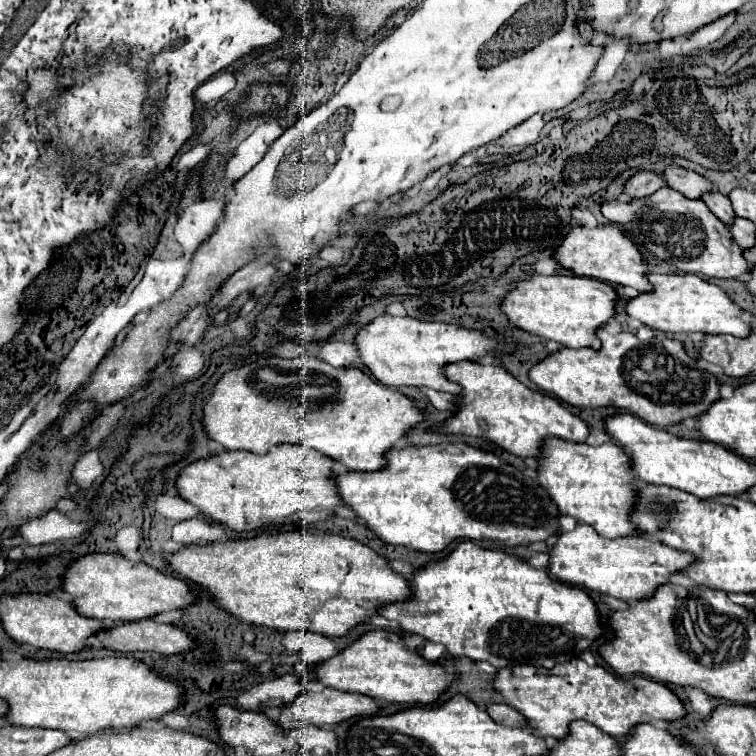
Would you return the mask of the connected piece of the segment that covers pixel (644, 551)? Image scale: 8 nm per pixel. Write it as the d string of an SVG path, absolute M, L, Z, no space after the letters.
M578 525L574 531L562 531L550 549L548 571L564 583L586 587L594 593L612 595L624 601L642 601L654 597L660 585L670 583L672 575L686 571L696 559L690 553L676 551L652 537L600 537L590 525Z

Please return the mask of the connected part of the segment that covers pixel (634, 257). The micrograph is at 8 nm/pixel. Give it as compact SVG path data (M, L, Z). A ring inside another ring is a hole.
M604 225L604 227L574 227L568 237L564 239L562 247L556 251L556 261L570 273L578 277L590 277L600 279L604 283L616 283L616 285L630 285L634 289L652 291L652 283L648 281L648 263L644 261L644 255L636 241L624 235L622 229L616 225Z

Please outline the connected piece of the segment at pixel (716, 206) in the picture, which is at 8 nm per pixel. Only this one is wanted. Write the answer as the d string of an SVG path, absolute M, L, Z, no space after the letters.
M712 191L712 193L706 193L704 197L704 203L708 205L708 209L726 225L732 225L732 217L736 217L734 209L732 209L732 203L726 195L718 193L718 191Z

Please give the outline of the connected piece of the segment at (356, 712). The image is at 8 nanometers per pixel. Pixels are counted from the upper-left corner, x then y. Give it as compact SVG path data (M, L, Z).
M326 687L320 693L306 691L300 697L296 697L294 703L290 703L290 705L286 705L282 709L278 725L284 727L284 729L296 729L296 727L302 727L302 725L308 725L308 723L322 725L322 727L334 727L334 725L338 725L338 723L342 723L346 719L376 715L378 711L380 711L380 705L374 699L370 699L370 697L362 695L362 693L346 693L346 691Z

